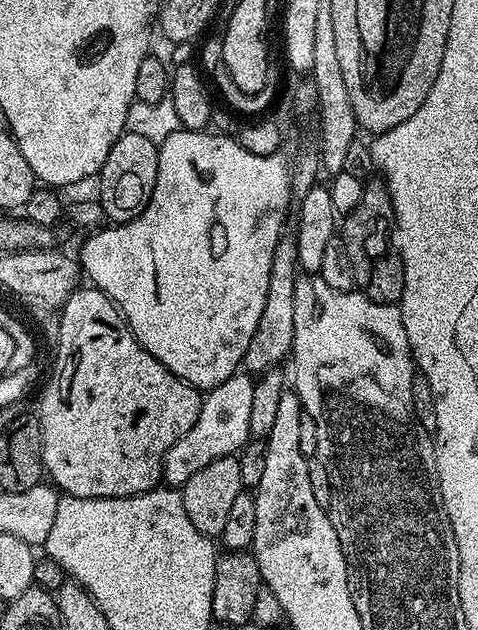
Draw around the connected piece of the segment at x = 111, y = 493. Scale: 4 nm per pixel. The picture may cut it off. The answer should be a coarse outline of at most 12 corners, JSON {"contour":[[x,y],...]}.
{"contour":[[59,374],[37,408],[73,498],[156,489],[200,391],[163,374]]}

